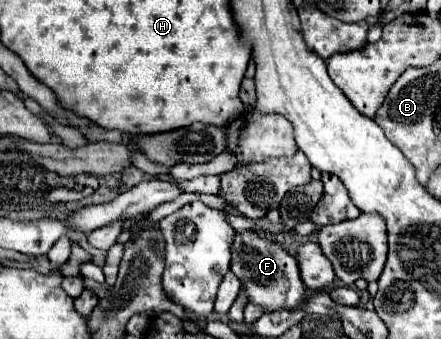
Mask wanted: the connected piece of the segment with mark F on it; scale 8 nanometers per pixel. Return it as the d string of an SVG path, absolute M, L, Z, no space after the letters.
M236 232L232 240L232 274L240 278L240 284L248 296L248 302L260 306L264 314L276 310L296 310L306 302L306 286L300 278L300 268L294 256L290 256L278 242L264 238L258 232Z

